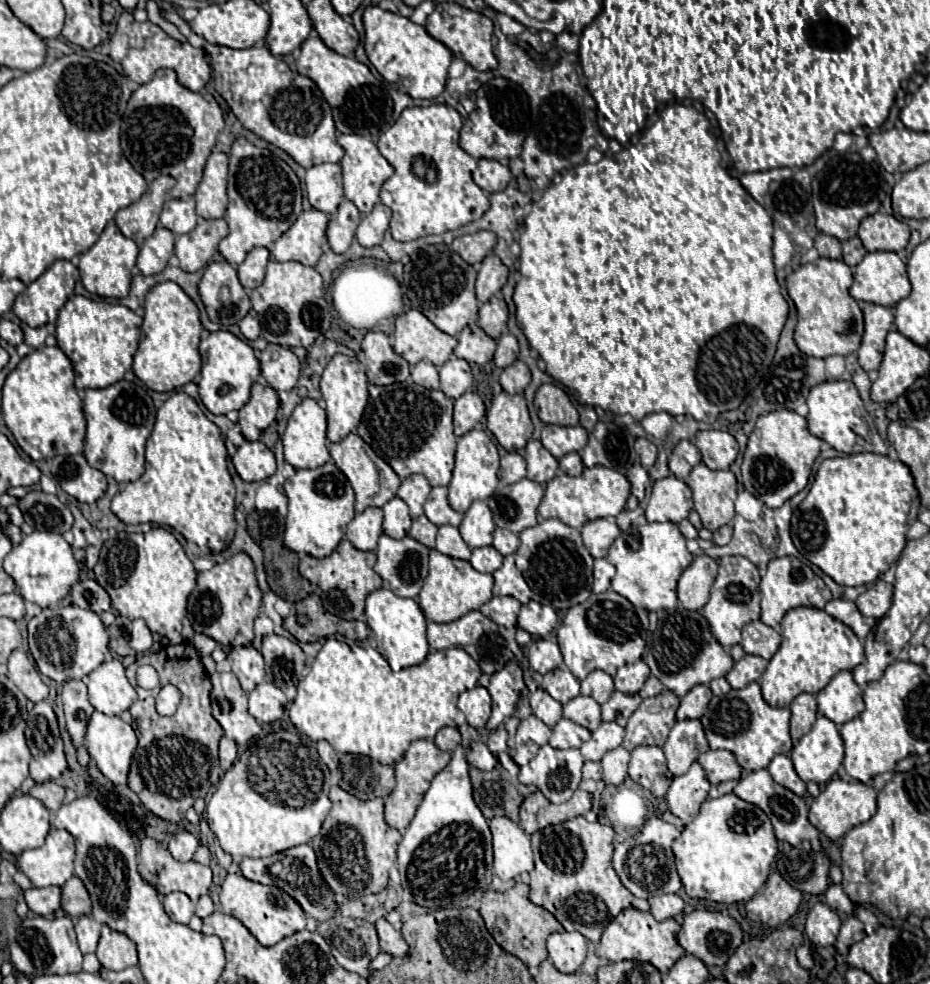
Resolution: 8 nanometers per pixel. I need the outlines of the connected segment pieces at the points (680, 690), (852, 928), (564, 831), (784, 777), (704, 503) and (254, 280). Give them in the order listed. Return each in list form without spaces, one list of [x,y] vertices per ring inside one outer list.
[[[682,605],[670,611],[658,611],[658,627],[652,635],[650,647],[644,653],[644,661],[652,675],[678,697],[684,697],[694,685],[708,685],[712,679],[724,677],[734,665],[730,653],[726,653],[724,647],[712,637],[708,621],[700,613],[688,611]]]
[[[848,917],[844,923],[842,923],[842,929],[838,933],[838,939],[836,939],[836,951],[846,955],[846,951],[850,949],[852,943],[860,941],[864,937],[864,927],[862,923],[856,919],[856,917]]]
[[[576,817],[572,821],[564,821],[554,827],[546,827],[538,833],[532,835],[532,851],[534,851],[534,873],[530,875],[530,901],[534,905],[540,905],[548,909],[566,931],[578,931],[582,933],[588,941],[598,943],[602,931],[606,925],[622,911],[628,907],[648,911],[648,901],[634,897],[618,879],[616,871],[612,869],[612,841],[614,841],[614,831],[610,825],[602,823],[588,823],[584,817]]]
[[[776,755],[776,757],[770,761],[768,771],[770,771],[772,779],[774,779],[778,785],[794,791],[794,793],[796,793],[798,797],[802,797],[802,799],[808,797],[806,783],[796,775],[794,765],[792,765],[792,761],[790,761],[788,755]]]
[[[698,463],[684,483],[692,489],[694,509],[706,529],[716,531],[734,519],[736,477],[730,469],[712,471],[704,463]]]
[[[256,247],[248,253],[244,263],[238,265],[238,279],[240,279],[242,287],[252,289],[252,287],[258,287],[264,281],[268,257],[270,257],[270,253],[264,247]]]

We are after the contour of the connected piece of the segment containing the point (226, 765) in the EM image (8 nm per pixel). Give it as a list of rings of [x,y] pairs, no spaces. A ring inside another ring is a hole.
[[[222,737],[220,739],[220,767],[226,771],[232,767],[236,759],[236,743],[228,737]]]

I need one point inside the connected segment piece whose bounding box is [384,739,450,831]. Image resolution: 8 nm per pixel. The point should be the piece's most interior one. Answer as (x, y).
(422, 761)

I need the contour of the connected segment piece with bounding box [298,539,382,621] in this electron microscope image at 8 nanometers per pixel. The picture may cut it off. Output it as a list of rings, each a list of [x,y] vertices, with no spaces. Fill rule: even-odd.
[[[342,539],[340,545],[334,549],[334,553],[324,559],[304,555],[300,559],[298,571],[304,579],[308,579],[320,589],[320,599],[328,613],[346,621],[354,621],[354,619],[364,619],[366,597],[382,587],[382,579],[372,569],[374,563],[376,563],[376,555],[372,551],[358,551],[356,547],[352,547],[348,539]]]

